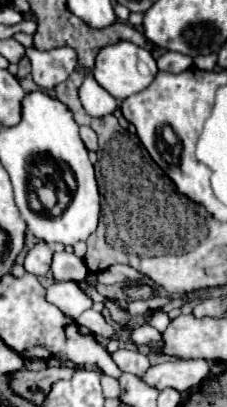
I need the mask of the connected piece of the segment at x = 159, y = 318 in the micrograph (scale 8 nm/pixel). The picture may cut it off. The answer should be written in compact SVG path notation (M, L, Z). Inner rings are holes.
M152 309L150 313L152 313L152 315L150 315L150 319L148 319L148 325L154 327L154 329L158 329L158 331L162 333L162 331L168 327L168 323L170 323L168 313L164 313L162 309Z

